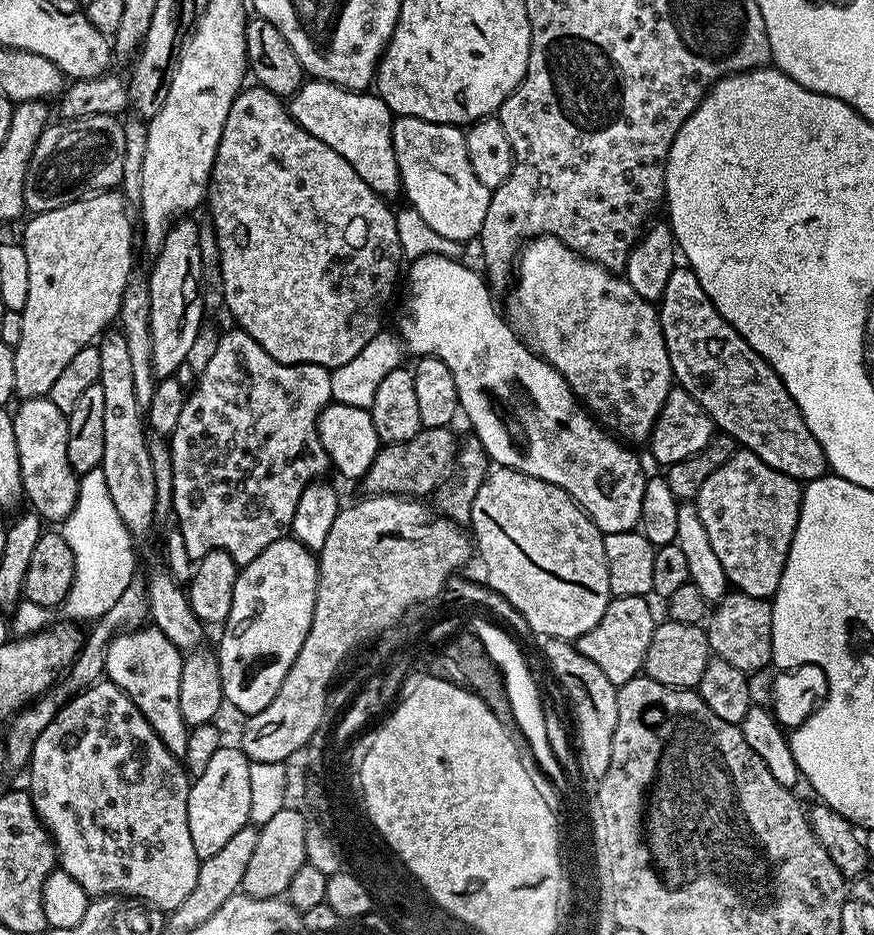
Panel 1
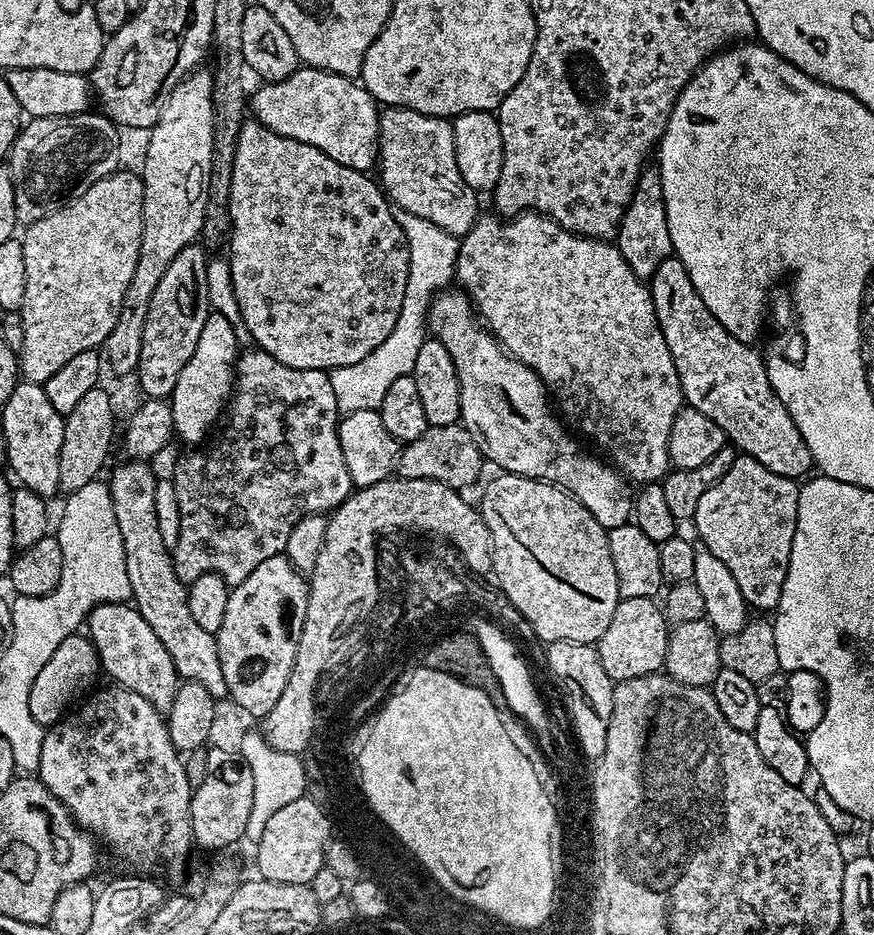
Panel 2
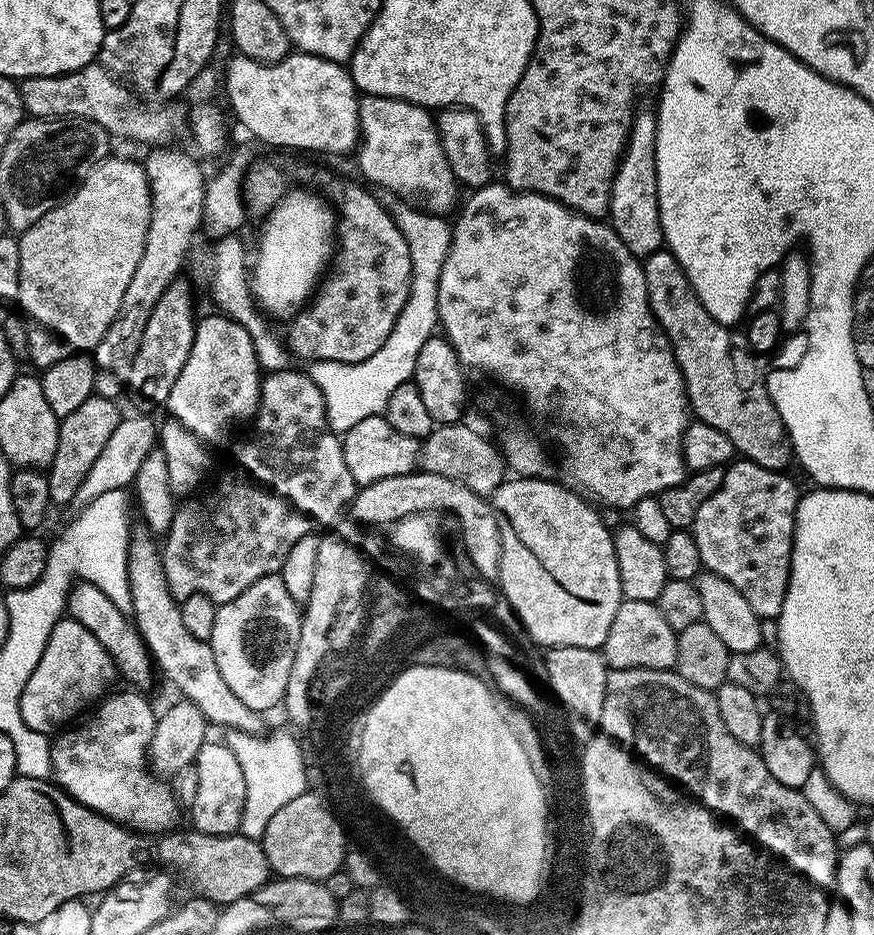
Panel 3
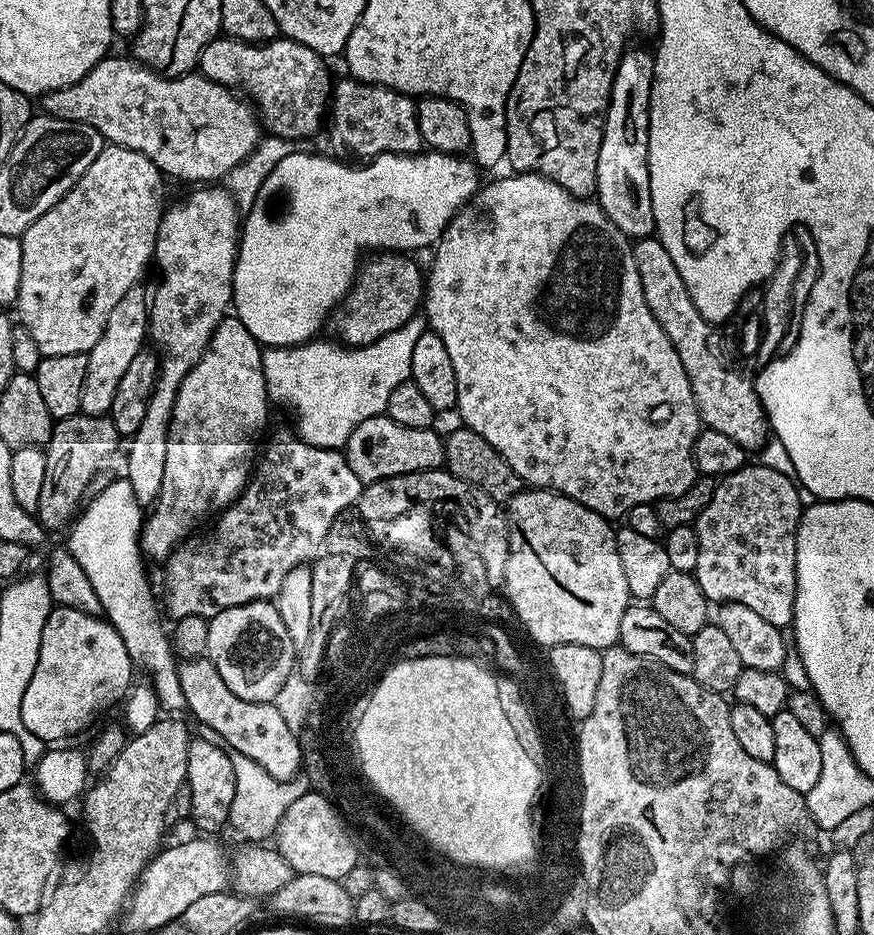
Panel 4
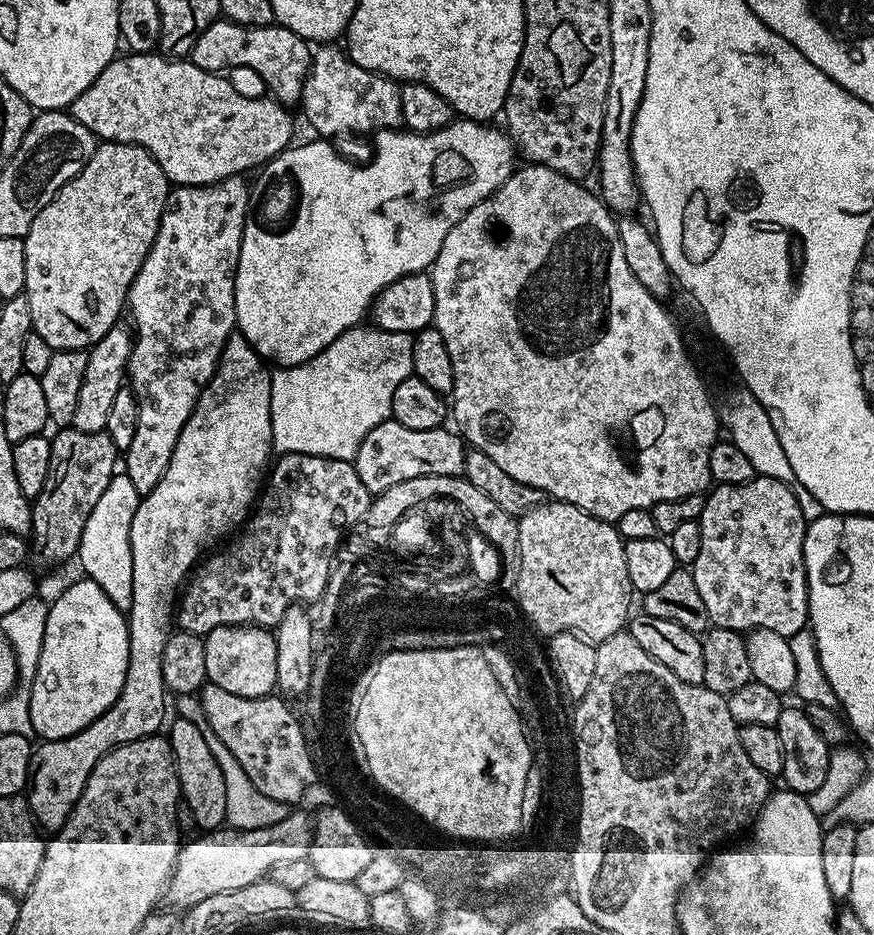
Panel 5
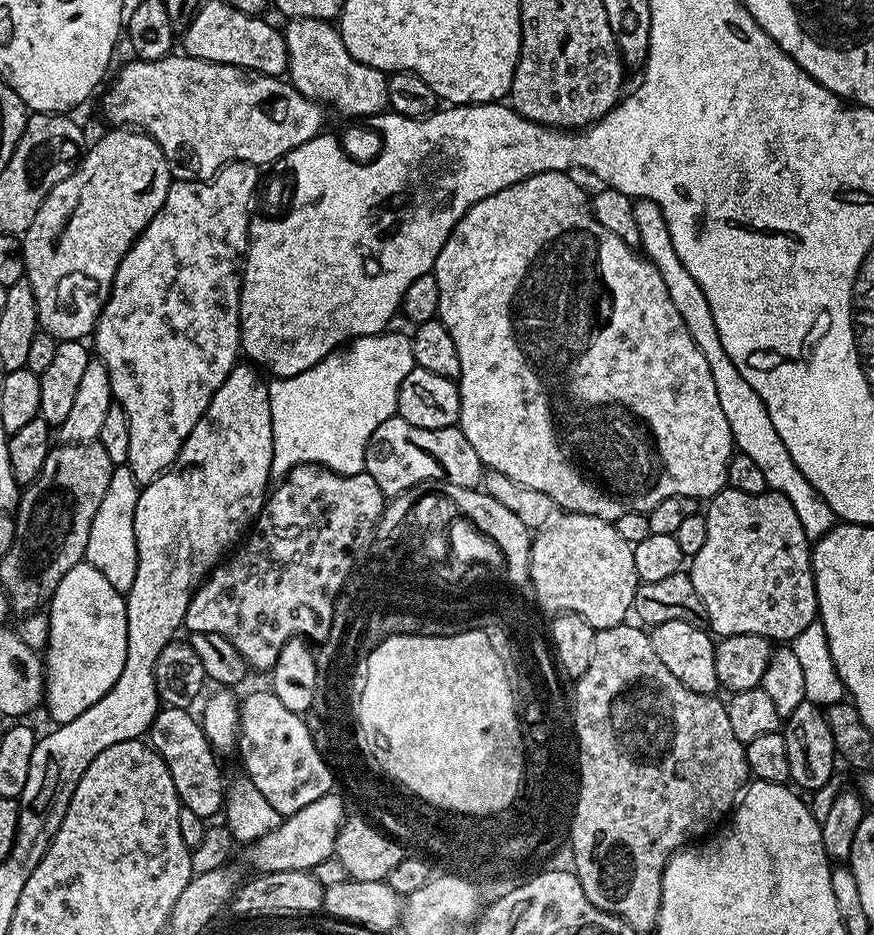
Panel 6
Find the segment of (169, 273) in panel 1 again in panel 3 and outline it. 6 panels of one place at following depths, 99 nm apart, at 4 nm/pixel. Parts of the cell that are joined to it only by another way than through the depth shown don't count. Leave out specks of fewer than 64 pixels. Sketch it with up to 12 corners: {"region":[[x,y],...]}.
{"region":[[177,278],[158,298],[134,358],[127,395],[167,405],[198,323]]}

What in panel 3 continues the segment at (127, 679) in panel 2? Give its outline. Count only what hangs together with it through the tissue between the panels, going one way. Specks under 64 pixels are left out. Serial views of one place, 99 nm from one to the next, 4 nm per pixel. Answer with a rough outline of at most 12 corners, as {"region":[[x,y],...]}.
{"region":[[77,582],[66,612],[86,626],[133,689],[148,690],[154,659],[125,609]]}

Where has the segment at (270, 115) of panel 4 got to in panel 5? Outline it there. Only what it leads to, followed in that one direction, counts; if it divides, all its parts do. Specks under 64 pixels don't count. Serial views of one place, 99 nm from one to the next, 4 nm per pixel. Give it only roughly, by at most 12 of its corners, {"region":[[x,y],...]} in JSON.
{"region":[[218,18],[190,59],[207,72],[249,68],[295,105],[309,41],[285,28]]}

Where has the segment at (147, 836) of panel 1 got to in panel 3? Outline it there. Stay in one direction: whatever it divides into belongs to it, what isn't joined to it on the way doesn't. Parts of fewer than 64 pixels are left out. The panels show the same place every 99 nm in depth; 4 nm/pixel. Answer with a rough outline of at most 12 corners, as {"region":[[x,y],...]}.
{"region":[[113,691],[51,741],[55,783],[141,834],[182,809],[150,775],[158,712]]}

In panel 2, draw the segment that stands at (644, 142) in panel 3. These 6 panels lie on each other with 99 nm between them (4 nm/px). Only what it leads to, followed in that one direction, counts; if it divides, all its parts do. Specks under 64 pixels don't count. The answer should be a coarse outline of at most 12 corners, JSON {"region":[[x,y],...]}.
{"region":[[659,167],[641,172],[614,243],[651,278],[673,255]]}

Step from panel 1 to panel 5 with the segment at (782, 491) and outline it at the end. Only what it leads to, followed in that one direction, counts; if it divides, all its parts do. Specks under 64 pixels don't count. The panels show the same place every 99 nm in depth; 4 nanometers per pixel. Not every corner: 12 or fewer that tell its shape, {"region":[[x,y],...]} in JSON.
{"region":[[769,476],[704,496],[708,619],[808,622],[802,506]]}

